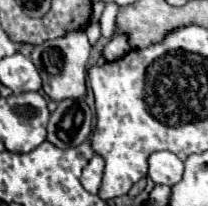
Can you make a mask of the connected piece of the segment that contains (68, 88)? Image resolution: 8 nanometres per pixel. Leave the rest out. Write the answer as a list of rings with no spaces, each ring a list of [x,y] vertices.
[[[73,31],[65,37],[45,41],[41,45],[35,45],[31,51],[31,61],[37,67],[41,79],[43,79],[43,91],[53,101],[63,99],[83,99],[87,95],[87,61],[89,61],[89,39],[85,31]]]

